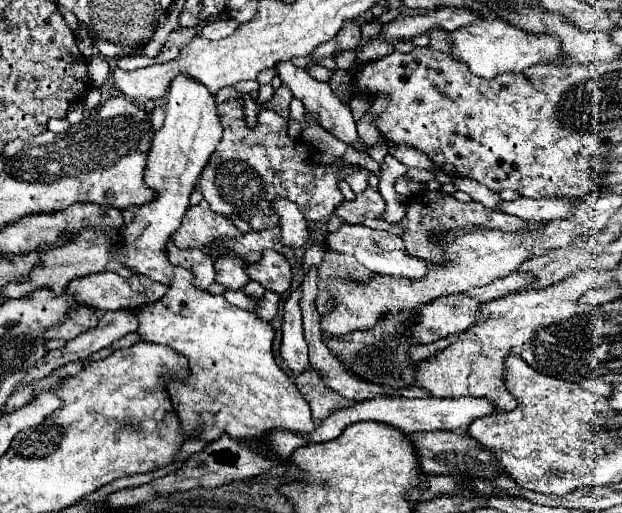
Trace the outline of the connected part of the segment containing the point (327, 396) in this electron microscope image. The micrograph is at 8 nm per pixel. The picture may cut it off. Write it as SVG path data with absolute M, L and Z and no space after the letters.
M307 366L307 370L303 370L303 374L295 376L295 384L299 386L299 390L309 400L313 418L321 420L321 422L329 414L357 404L355 400L345 400L339 392L333 392L331 388L327 388L321 374L313 366Z

